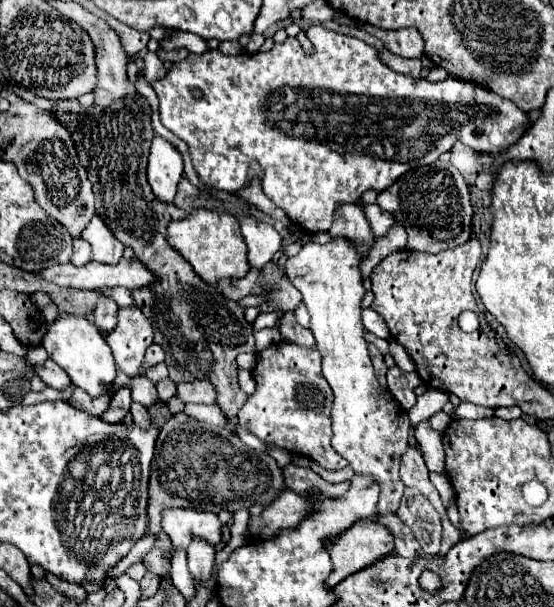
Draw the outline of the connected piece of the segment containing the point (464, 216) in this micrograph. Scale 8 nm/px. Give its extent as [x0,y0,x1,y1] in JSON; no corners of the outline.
[377,166,473,254]

